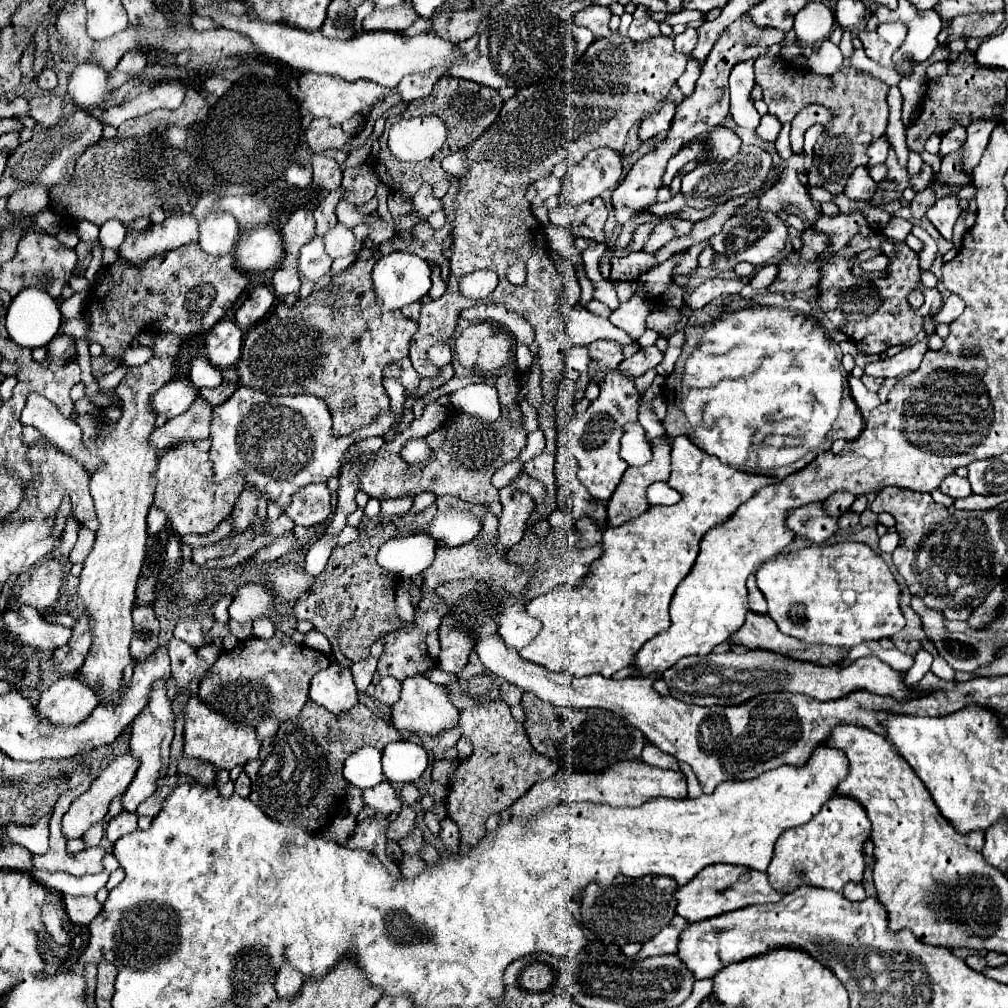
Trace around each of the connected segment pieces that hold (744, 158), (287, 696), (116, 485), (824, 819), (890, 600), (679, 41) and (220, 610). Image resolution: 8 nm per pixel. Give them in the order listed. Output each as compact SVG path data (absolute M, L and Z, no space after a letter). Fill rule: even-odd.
M744 146L738 150L736 156L732 156L730 160L724 162L702 162L698 164L690 174L686 174L682 178L682 194L686 198L686 204L690 208L696 210L704 210L706 206L714 206L714 204L724 204L730 198L736 198L740 194L748 194L752 190L758 190L772 166L772 156L768 152L764 152L760 146Z
M276 632L270 640L240 640L236 648L224 650L212 664L206 680L200 682L198 698L208 708L220 712L224 718L236 724L256 726L260 722L258 718L264 718L262 714L266 712L272 712L278 722L292 722L308 700L308 686L312 676L328 664L330 660L322 652L292 642L292 638L284 632Z
M154 356L146 364L128 368L128 374L122 382L126 382L126 406L122 404L122 418L114 426L114 436L104 440L102 446L96 446L96 454L100 460L104 460L104 468L96 470L90 478L90 492L94 498L96 518L98 518L98 530L96 530L96 542L92 552L88 554L84 562L84 570L80 574L80 586L78 586L78 598L84 604L86 614L92 620L92 646L86 656L86 662L80 668L80 680L94 688L100 696L102 704L112 702L122 690L122 672L132 662L130 656L130 642L132 642L132 608L134 608L134 590L136 580L140 574L142 560L146 556L146 514L154 498L154 478L152 472L158 464L156 460L156 448L150 448L148 434L154 430L156 416L150 412L150 396L166 384L166 380L174 378L174 362L168 356Z
M832 796L808 824L786 830L774 846L772 862L766 870L776 892L788 894L798 886L816 886L842 892L844 884L860 882L864 874L862 846L870 840L870 820L864 808L850 798Z
M860 542L808 546L802 550L778 554L758 568L756 586L764 594L768 602L768 616L778 624L780 632L804 642L822 642L852 648L854 644L866 640L890 638L904 628L904 616L898 606L900 590L892 572L870 546Z
M686 28L686 32L674 36L674 46L678 52L690 54L692 48L696 46L696 40L698 40L698 32L694 28Z
M222 597L217 603L214 604L212 611L214 618L218 622L227 623L229 620L228 608L231 604L229 597Z

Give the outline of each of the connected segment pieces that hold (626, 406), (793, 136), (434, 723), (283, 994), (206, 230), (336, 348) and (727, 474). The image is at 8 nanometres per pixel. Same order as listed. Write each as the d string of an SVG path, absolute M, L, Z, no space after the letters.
M616 368L614 372L604 374L604 382L600 384L600 396L590 404L590 408L582 414L576 414L562 430L564 442L570 446L574 458L578 460L578 480L586 486L586 490L598 498L608 500L622 480L628 464L618 456L622 426L626 422L638 420L638 400L640 392L634 386L634 380L622 376Z
M806 108L802 110L794 120L792 120L792 130L790 130L790 142L792 142L792 152L794 154L802 154L802 138L804 132L812 126L812 124L828 124L832 120L832 112L828 108Z
M422 674L410 676L402 682L402 696L392 706L392 714L394 714L394 718L400 718L400 720L392 720L392 726L396 730L400 730L400 732L406 730L406 732L424 734L424 736L438 736L440 732L448 730L450 726L456 726L456 722L458 722L458 708L450 702L446 686L434 684Z
M282 964L280 972L278 972L278 980L276 980L278 996L284 1000L290 1000L300 992L302 984L304 984L302 976L298 976L298 972L294 972L294 968L290 968L290 964Z
M204 194L198 198L198 204L192 210L194 216L198 216L200 224L200 246L212 256L234 254L240 236L240 228L234 216L226 212L210 212L214 200L220 196L222 194Z
M356 260L346 272L336 276L334 292L320 290L308 298L298 300L294 306L278 304L264 320L260 320L244 338L242 360L236 364L240 384L270 392L270 394L314 394L326 400L334 418L334 436L348 436L362 426L372 424L380 412L390 410L390 398L382 386L382 368L390 360L408 356L408 346L418 330L418 324L408 320L400 310L382 312L374 300L370 272L376 264L370 260Z
M688 436L672 438L670 448L672 448L672 472L666 484L681 493L680 502L674 506L650 506L638 518L628 520L618 528L606 528L604 552L598 560L592 562L586 582L578 590L554 588L526 604L526 612L534 614L542 622L542 628L538 636L532 640L532 644L522 648L520 656L524 660L540 664L554 672L570 672L572 676L578 678L592 674L602 674L604 678L610 678L616 670L630 666L638 648L642 648L642 644L648 642L658 632L666 630L666 626L670 626L668 604L680 580L686 578L686 574L694 566L696 556L700 552L702 536L710 528L724 524L738 510L740 504L744 504L756 494L756 490L780 482L778 478L772 476L746 474L726 464L720 464L716 456L710 456L702 452L698 446L694 446L688 440Z

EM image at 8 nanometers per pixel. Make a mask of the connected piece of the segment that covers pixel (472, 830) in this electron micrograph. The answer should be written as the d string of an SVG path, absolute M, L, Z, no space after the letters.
M486 702L476 710L462 710L458 730L460 738L472 742L474 752L460 762L452 778L446 810L458 824L462 842L476 846L484 838L484 822L488 816L510 808L536 782L552 778L558 772L558 764L552 768L552 760L534 752L524 728L512 718L510 706L504 702Z

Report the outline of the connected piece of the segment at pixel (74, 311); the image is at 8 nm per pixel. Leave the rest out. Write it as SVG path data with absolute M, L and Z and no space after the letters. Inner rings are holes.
M72 294L70 298L66 298L62 304L60 304L60 312L62 312L62 318L64 320L72 320L76 316L82 314L82 308L84 308L84 298L86 294Z

